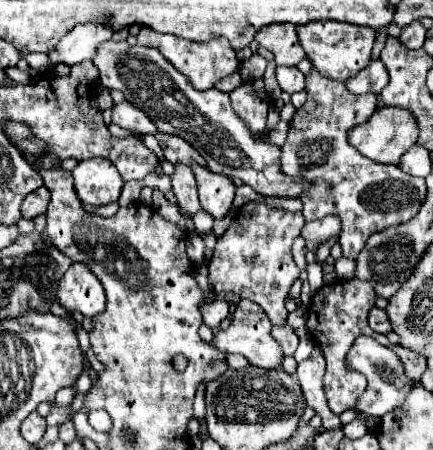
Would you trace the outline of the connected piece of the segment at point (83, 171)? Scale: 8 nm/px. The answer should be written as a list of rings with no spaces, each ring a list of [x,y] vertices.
[[[106,158],[82,160],[74,172],[74,188],[84,204],[102,206],[120,198],[124,180],[116,166]]]

